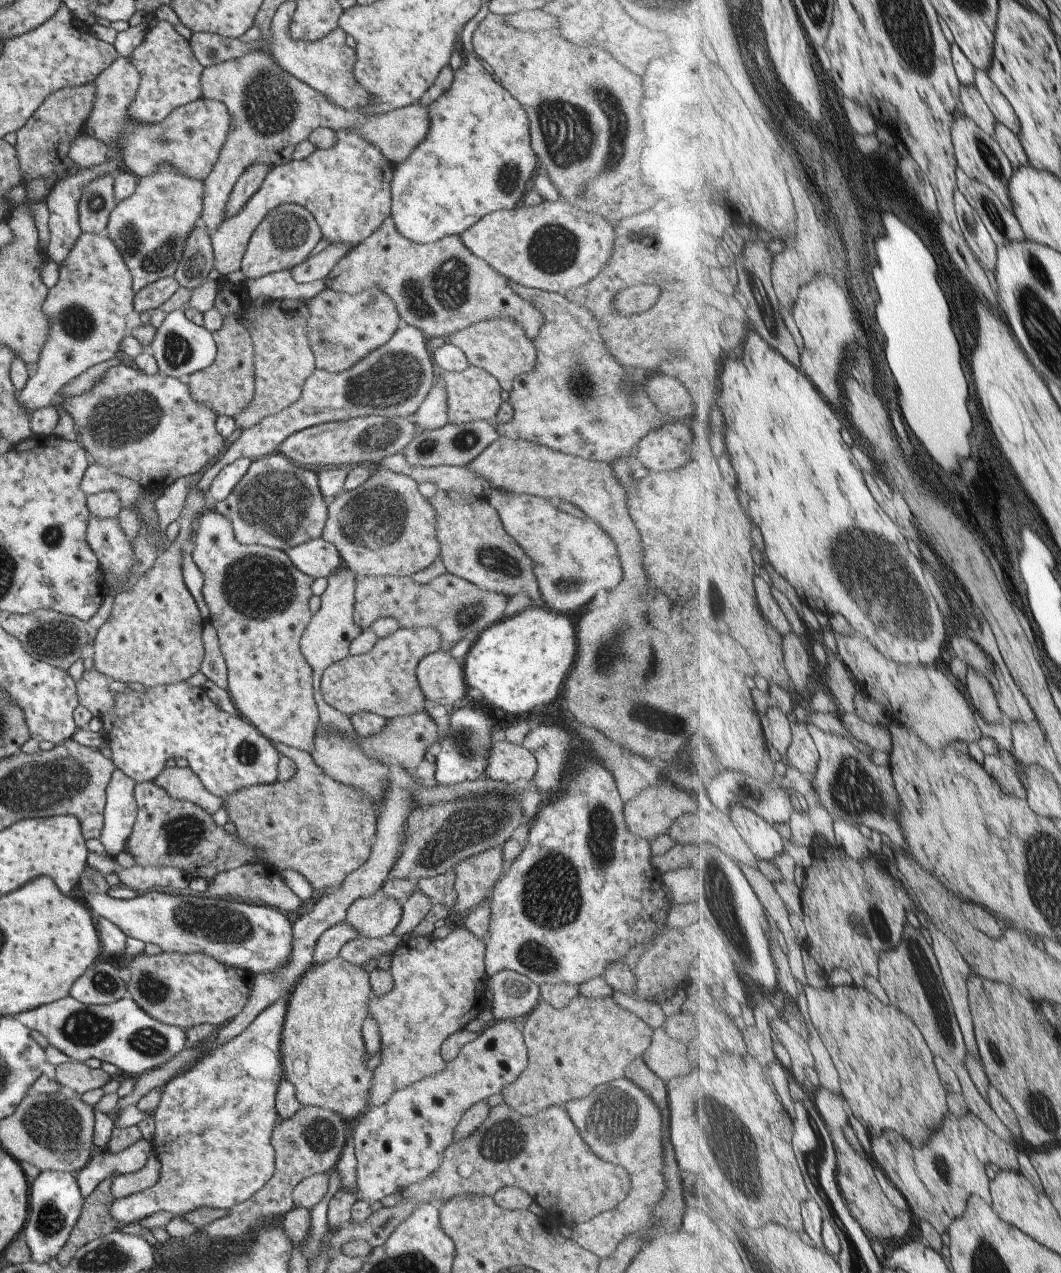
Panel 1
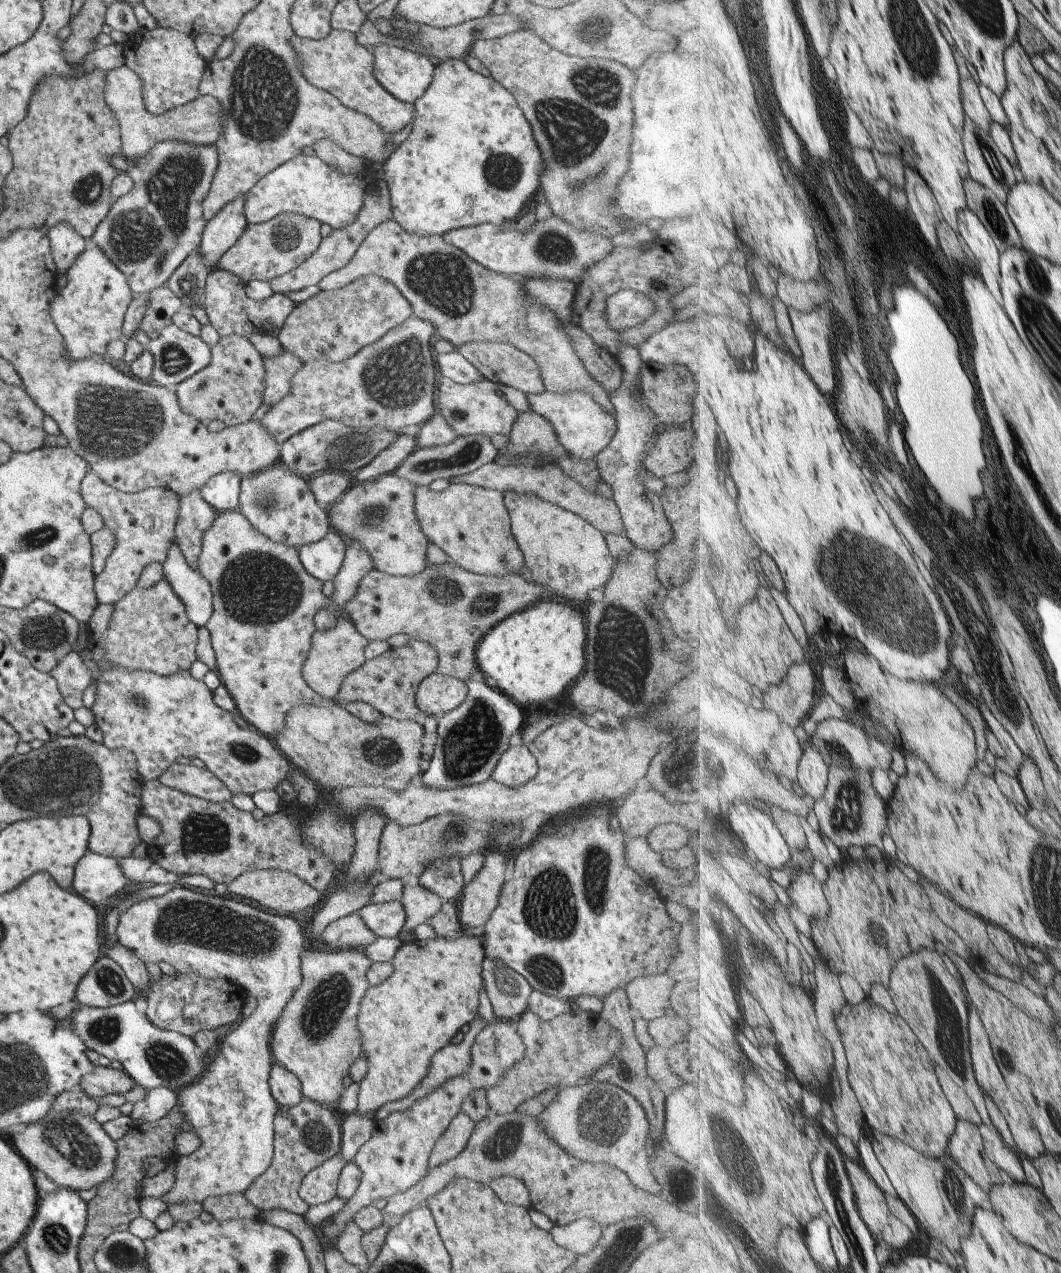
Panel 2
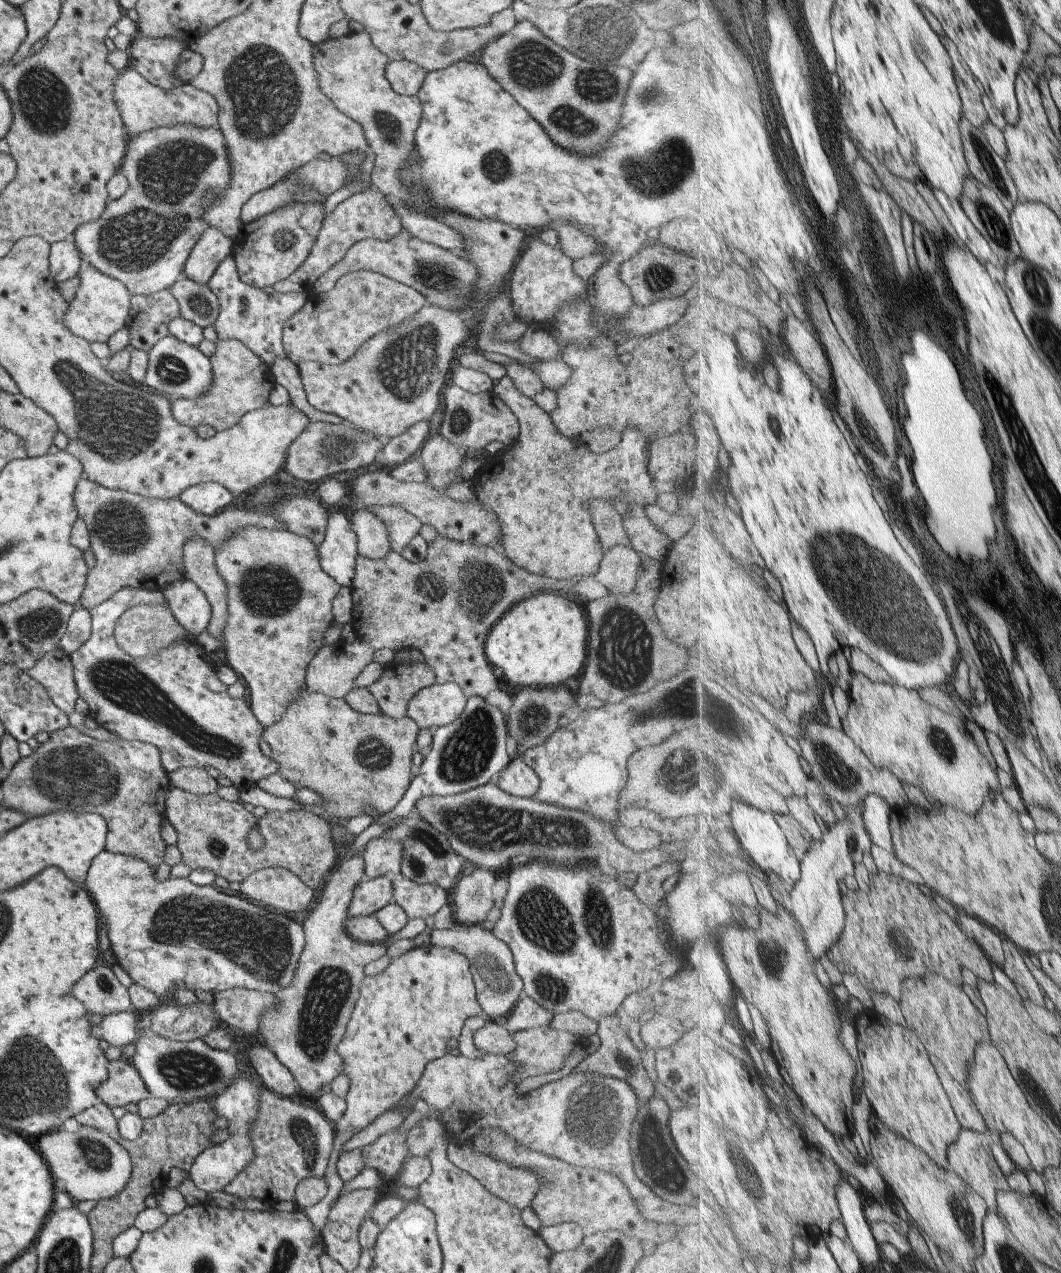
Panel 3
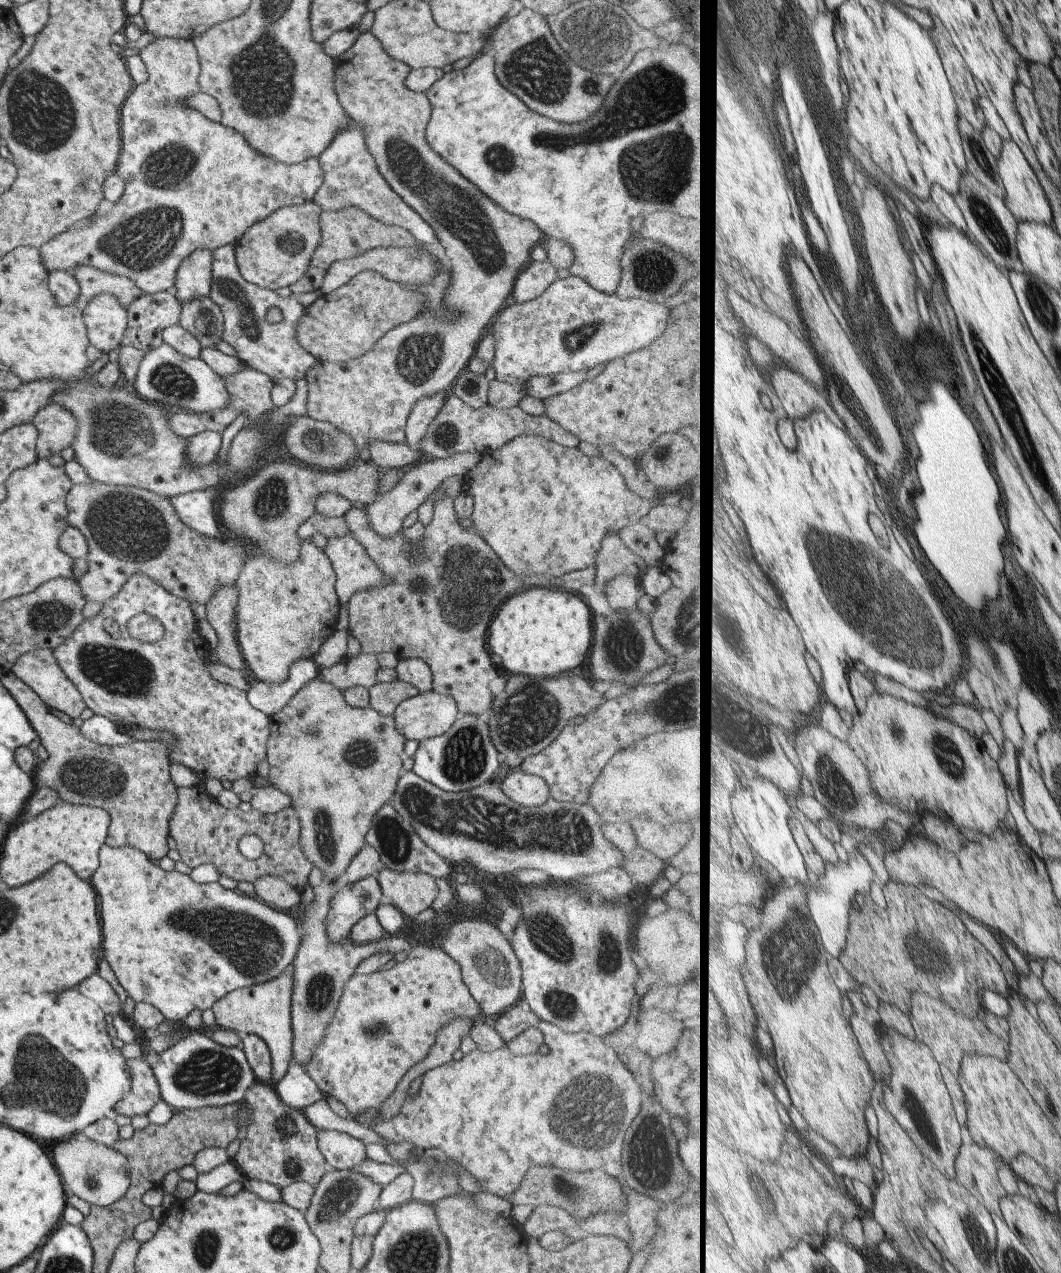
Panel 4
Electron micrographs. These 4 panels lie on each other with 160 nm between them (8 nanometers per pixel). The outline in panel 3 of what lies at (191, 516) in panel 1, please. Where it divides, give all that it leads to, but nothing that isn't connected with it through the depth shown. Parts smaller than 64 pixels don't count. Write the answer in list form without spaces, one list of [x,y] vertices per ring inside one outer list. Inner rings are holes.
[[[135,605],[129,607],[117,619],[113,629],[116,643],[130,656],[148,658],[158,650],[168,647],[175,641],[195,640],[190,633],[187,633],[174,619],[169,608],[164,605]]]

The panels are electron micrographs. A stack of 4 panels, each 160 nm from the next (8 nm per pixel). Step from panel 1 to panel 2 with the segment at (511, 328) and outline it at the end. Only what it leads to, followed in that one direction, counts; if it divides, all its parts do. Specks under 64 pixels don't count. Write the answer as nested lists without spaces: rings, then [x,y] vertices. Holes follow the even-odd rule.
[[[475,341],[457,347],[455,350],[463,358],[466,358],[483,376],[483,378],[492,383],[501,383],[508,387],[516,388],[534,395],[544,391],[538,366],[535,361],[524,352],[518,351],[515,347],[507,343],[498,343],[497,341]]]

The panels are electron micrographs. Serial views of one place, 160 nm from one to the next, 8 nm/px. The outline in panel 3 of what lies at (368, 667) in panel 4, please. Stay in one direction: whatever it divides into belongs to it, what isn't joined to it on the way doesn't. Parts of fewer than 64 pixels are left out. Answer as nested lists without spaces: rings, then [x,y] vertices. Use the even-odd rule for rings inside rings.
[[[355,640],[353,643],[341,641],[330,645],[323,645],[309,661],[304,676],[304,684],[309,693],[321,693],[331,698],[343,699],[353,688],[353,680],[369,662],[372,661],[372,654],[376,644]]]

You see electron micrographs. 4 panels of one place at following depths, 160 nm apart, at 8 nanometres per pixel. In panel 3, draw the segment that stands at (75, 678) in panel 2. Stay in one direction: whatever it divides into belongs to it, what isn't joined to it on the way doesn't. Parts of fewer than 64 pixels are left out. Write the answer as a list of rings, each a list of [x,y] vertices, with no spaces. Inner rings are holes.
[[[59,648],[46,652],[25,672],[43,687],[51,702],[65,714],[72,713],[78,692],[69,657]]]

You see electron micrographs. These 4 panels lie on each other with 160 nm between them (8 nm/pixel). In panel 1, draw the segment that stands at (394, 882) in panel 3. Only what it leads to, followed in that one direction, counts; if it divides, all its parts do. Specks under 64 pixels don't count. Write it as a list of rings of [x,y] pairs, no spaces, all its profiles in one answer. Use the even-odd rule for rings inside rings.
[[[415,889],[407,897],[407,900],[404,900],[400,905],[402,908],[401,916],[392,933],[399,938],[407,936],[425,918],[425,914],[431,910],[432,905],[430,898],[426,894]]]

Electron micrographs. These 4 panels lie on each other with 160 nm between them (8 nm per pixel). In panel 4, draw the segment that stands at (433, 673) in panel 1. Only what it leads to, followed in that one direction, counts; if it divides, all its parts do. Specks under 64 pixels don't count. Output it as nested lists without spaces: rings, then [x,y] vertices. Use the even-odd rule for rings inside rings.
[[[433,690],[405,699],[391,714],[398,734],[418,742],[443,734],[458,715],[454,700]]]

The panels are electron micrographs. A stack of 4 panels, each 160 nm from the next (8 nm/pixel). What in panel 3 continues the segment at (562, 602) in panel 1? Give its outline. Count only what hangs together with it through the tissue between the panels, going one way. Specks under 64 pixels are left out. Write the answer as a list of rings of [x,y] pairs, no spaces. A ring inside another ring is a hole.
[[[507,375],[499,379],[497,385],[492,388],[492,392],[509,407],[511,412],[514,412],[518,420],[518,435],[515,442],[482,462],[471,478],[478,501],[496,516],[500,526],[501,538],[497,540],[496,547],[515,566],[533,574],[543,574],[555,580],[565,580],[565,578],[583,576],[583,574],[594,575],[603,552],[591,526],[587,504],[589,500],[594,499],[601,499],[610,504],[613,498],[619,498],[627,505],[644,508],[655,502],[658,494],[655,488],[657,484],[648,474],[645,460],[645,447],[648,442],[635,429],[625,429],[620,432],[620,441],[613,449],[596,455],[583,446],[573,444],[567,436],[560,435],[554,429],[548,413],[543,412],[530,398],[519,394]]]

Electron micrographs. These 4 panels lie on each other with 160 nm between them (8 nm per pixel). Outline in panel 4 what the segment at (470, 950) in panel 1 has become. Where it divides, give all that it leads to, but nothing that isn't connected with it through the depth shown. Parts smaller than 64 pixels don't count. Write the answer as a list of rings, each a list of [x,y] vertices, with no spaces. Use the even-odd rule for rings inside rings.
[[[432,942],[432,946],[411,947],[402,962],[388,970],[350,976],[342,986],[334,1013],[327,1021],[322,1039],[312,1048],[312,1057],[302,1066],[305,1074],[325,1098],[328,1095],[344,1104],[348,1118],[361,1120],[378,1109],[395,1090],[402,1076],[427,1054],[435,1033],[442,1024],[455,1017],[481,1018],[478,1004],[463,984],[459,965]]]

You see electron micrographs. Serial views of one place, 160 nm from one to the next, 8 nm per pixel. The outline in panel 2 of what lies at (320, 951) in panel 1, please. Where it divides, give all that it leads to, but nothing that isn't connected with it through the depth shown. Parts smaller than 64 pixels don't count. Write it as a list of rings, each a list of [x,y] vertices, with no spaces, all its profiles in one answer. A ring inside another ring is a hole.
[[[353,912],[330,922],[323,929],[319,943],[329,949],[363,950],[376,938],[357,912]]]

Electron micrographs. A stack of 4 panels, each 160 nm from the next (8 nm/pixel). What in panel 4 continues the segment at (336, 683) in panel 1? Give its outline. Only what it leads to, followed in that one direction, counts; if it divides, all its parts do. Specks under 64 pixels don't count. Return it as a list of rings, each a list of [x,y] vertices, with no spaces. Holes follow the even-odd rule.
[[[395,680],[390,683],[378,683],[376,682],[373,686],[368,688],[368,706],[371,707],[375,712],[382,715],[391,715],[395,710],[395,707],[403,702],[405,699],[411,698],[417,695],[417,689],[413,688],[410,684],[404,683],[403,681]]]

